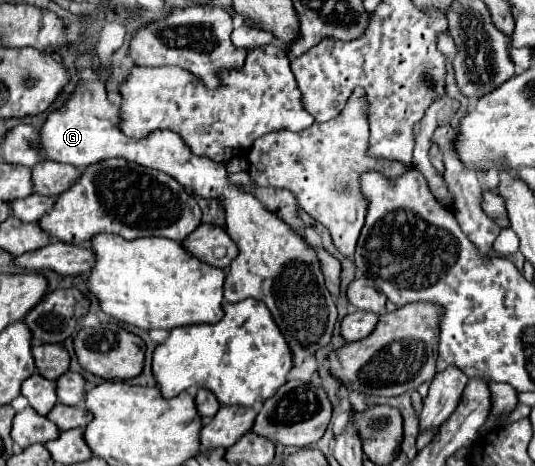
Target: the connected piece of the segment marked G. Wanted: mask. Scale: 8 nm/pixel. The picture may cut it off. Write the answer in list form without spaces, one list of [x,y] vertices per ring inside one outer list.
[[[78,56],[76,66],[84,84],[76,88],[74,96],[60,110],[52,112],[38,130],[44,156],[54,162],[74,164],[80,170],[108,158],[124,158],[152,170],[162,170],[192,194],[204,200],[220,202],[226,216],[226,232],[238,246],[238,256],[232,260],[224,282],[224,300],[262,300],[292,348],[294,366],[300,366],[308,354],[314,354],[318,348],[326,346],[336,324],[336,304],[328,290],[324,290],[322,266],[316,250],[256,196],[232,184],[224,164],[206,156],[196,156],[180,134],[172,130],[154,130],[144,138],[126,136],[120,130],[120,108],[108,102],[106,88],[94,72],[94,58]]]

